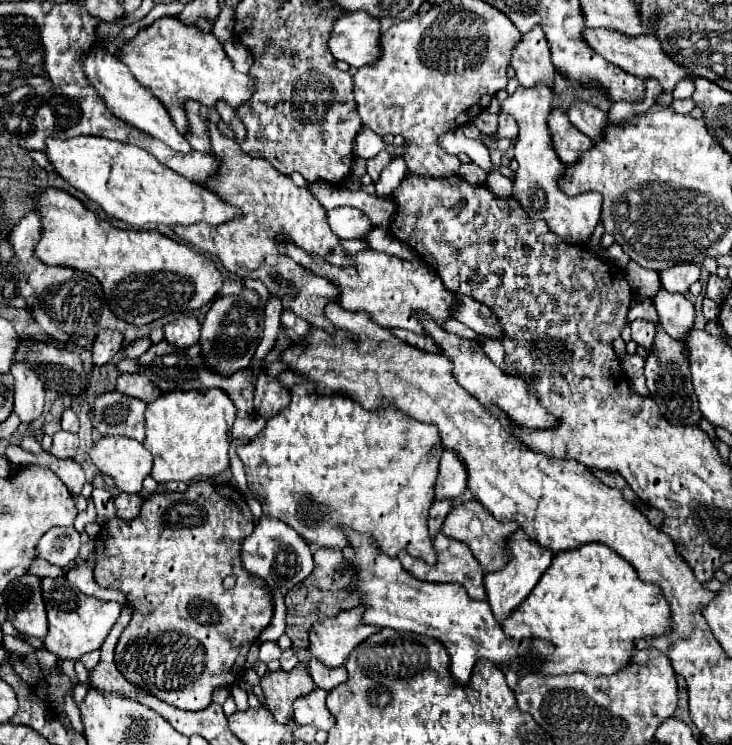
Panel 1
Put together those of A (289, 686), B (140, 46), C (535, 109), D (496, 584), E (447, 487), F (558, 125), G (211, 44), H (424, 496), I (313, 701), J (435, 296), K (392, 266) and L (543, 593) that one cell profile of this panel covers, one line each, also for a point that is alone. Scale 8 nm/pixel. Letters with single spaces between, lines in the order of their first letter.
A
B G
C
D
E
F
H
I
J K
L

